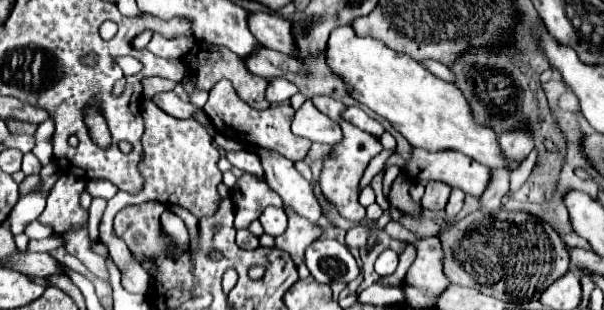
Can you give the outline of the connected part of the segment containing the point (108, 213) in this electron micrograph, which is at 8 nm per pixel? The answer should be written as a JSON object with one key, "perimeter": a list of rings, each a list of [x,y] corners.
{"perimeter":[[[143,101],[143,119],[145,119],[145,133],[143,133],[143,151],[145,157],[139,165],[145,177],[145,189],[139,195],[129,195],[119,191],[113,199],[107,201],[105,215],[99,223],[99,243],[107,249],[113,249],[115,235],[113,235],[113,219],[115,215],[129,207],[141,205],[145,201],[161,201],[169,205],[181,205],[189,209],[195,217],[205,217],[217,209],[219,193],[217,185],[221,183],[221,171],[217,169],[219,151],[213,147],[213,137],[199,121],[177,121],[161,111],[153,101]]]}

